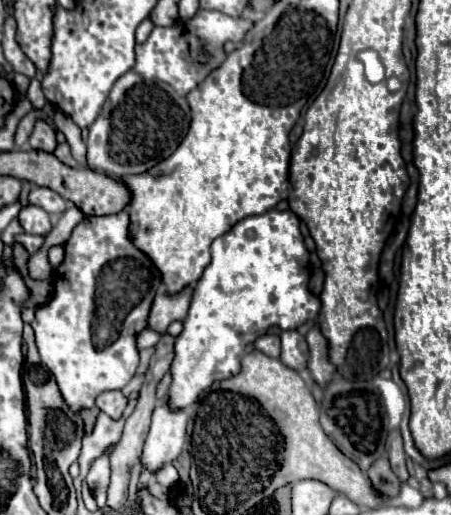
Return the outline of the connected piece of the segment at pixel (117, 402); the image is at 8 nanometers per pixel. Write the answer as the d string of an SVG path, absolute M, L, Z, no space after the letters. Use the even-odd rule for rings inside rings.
M111 390L111 392L103 392L97 396L97 408L105 414L109 414L111 418L119 418L127 406L127 396L121 390Z

